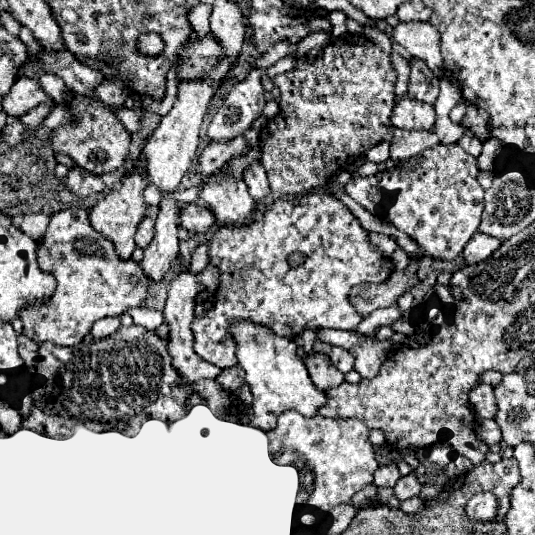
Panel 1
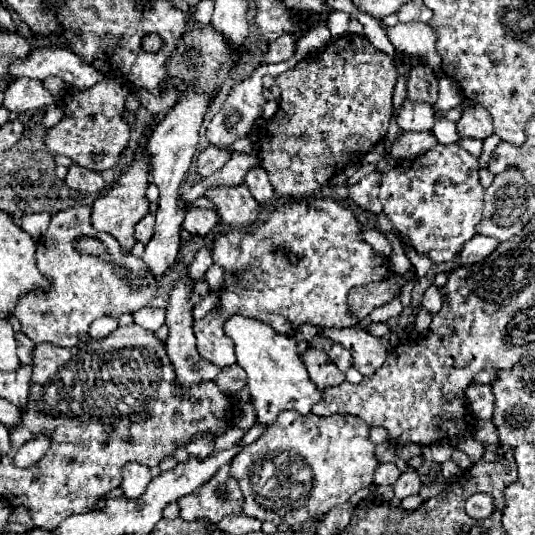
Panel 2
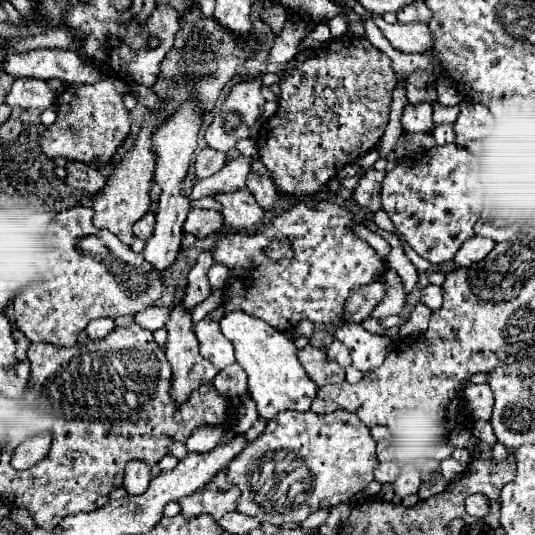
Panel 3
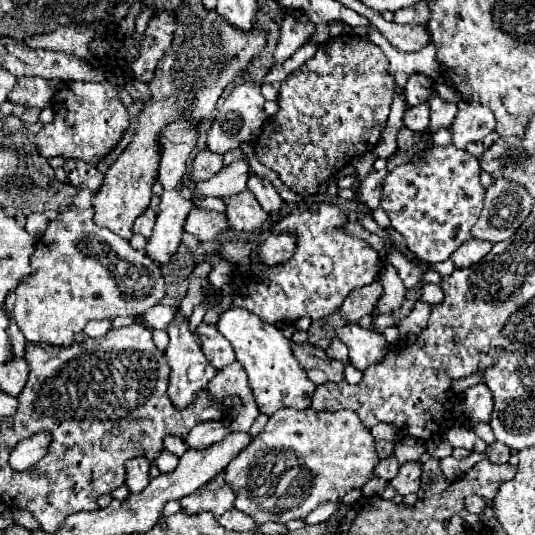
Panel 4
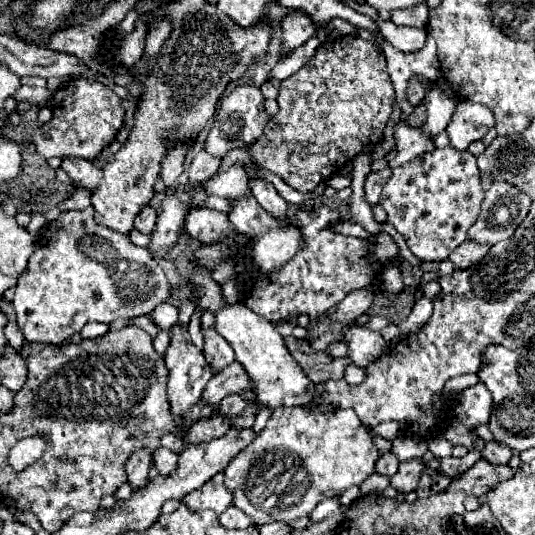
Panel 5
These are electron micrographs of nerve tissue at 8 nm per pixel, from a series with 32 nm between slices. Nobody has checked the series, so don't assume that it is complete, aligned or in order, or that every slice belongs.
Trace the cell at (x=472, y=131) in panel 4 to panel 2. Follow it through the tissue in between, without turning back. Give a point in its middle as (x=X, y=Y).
(x=476, y=123)

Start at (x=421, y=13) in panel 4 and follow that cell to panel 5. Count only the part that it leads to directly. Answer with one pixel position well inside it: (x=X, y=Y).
(x=417, y=18)

